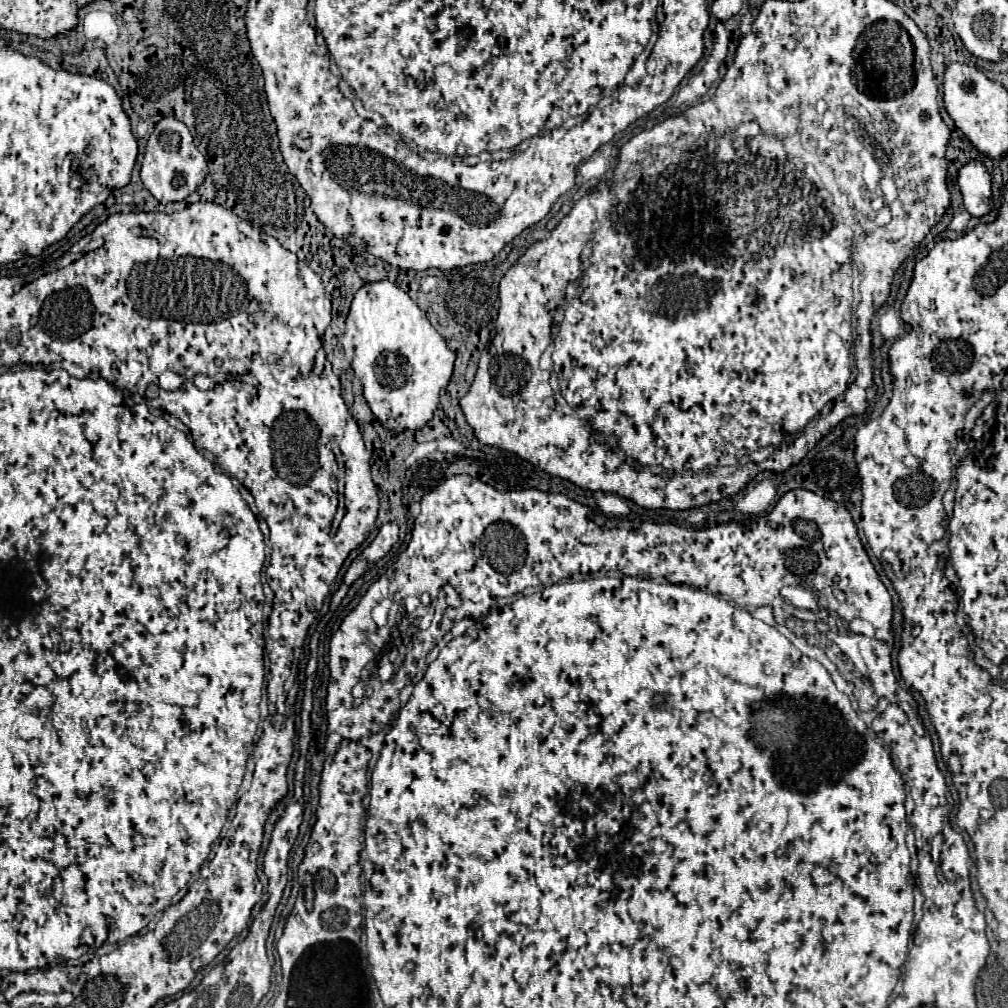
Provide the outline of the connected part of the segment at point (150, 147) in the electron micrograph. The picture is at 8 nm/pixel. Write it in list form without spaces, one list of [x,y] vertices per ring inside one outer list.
[[[175,116],[163,118],[151,132],[145,146],[145,158],[141,164],[141,180],[145,188],[159,202],[167,204],[167,202],[185,200],[191,192],[197,190],[197,186],[203,184],[205,176],[207,176],[207,160],[193,144],[193,136],[189,128]]]

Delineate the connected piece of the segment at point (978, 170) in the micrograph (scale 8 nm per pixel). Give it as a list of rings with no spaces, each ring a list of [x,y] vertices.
[[[969,162],[959,170],[957,184],[963,194],[963,204],[971,216],[985,216],[991,212],[991,176],[981,162]]]

